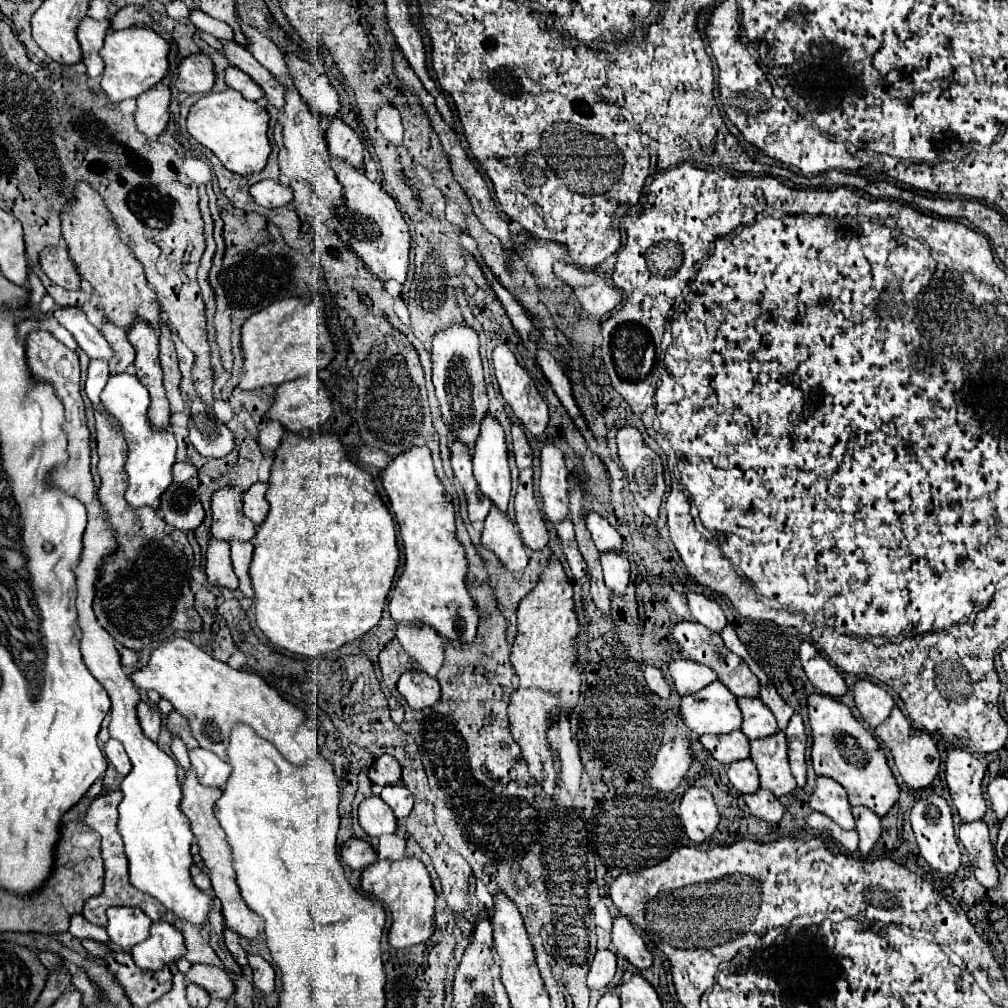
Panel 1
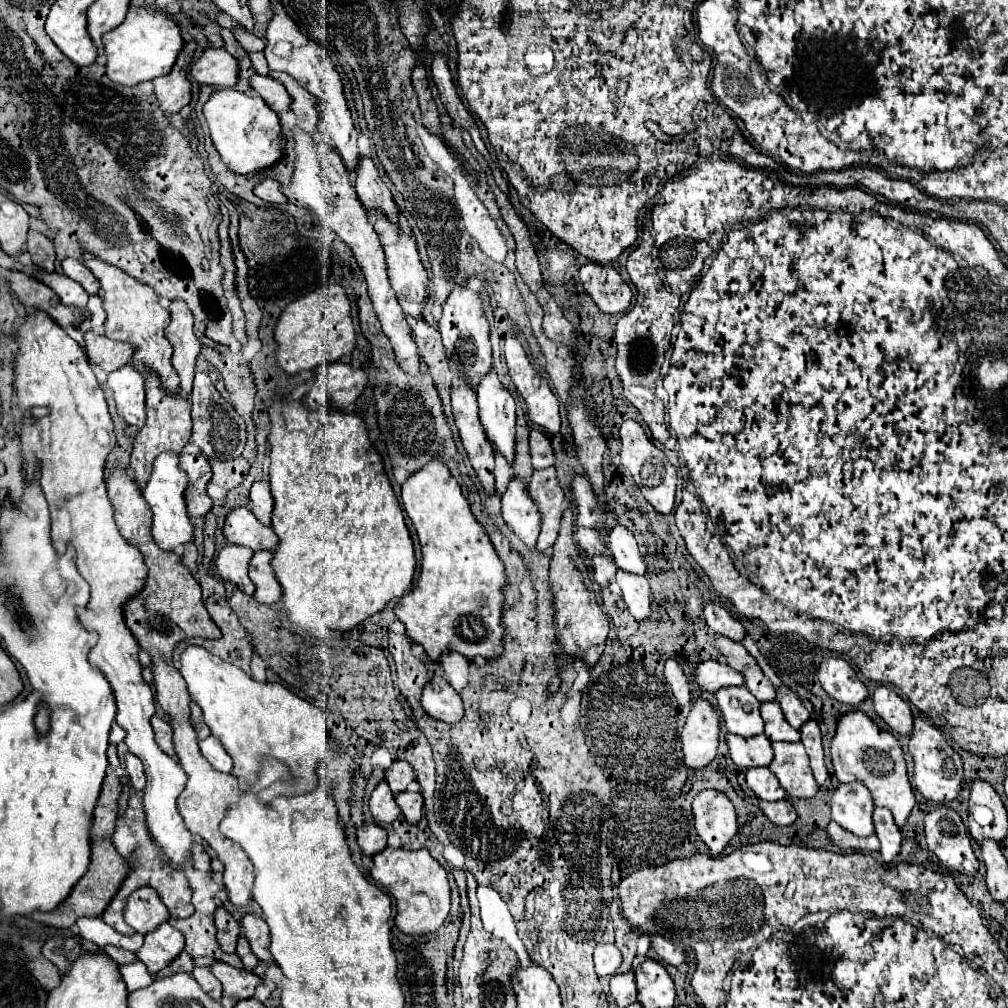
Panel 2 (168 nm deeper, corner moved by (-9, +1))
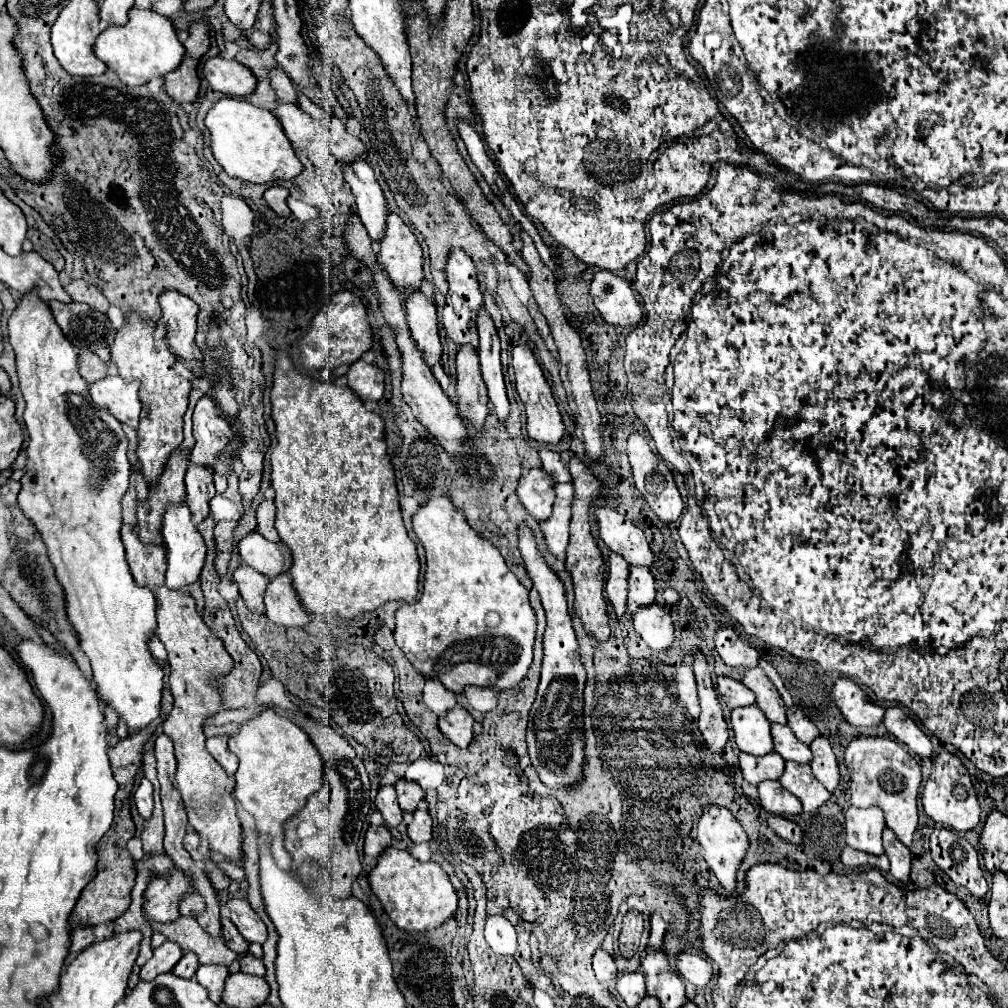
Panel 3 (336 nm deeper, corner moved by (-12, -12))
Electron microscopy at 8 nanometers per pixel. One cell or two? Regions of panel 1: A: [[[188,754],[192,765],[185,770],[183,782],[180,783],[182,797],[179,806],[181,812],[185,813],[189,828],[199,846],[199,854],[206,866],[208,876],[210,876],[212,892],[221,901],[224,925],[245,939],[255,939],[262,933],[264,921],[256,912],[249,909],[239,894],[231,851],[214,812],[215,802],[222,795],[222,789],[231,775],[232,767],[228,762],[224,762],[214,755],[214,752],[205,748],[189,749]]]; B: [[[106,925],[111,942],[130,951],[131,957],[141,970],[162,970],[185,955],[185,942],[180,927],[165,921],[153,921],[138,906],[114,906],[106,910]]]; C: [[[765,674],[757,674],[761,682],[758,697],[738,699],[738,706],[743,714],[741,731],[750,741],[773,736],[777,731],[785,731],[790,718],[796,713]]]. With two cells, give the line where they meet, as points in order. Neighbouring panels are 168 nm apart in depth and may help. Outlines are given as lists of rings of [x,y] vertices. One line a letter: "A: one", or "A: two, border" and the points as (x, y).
A: two, border (192, 764), (196, 777), (202, 783), (221, 789)
B: two, border (153, 921), (149, 928), (149, 935), (136, 943), (130, 950)
C: two, border (758, 696), (774, 717), (780, 730)

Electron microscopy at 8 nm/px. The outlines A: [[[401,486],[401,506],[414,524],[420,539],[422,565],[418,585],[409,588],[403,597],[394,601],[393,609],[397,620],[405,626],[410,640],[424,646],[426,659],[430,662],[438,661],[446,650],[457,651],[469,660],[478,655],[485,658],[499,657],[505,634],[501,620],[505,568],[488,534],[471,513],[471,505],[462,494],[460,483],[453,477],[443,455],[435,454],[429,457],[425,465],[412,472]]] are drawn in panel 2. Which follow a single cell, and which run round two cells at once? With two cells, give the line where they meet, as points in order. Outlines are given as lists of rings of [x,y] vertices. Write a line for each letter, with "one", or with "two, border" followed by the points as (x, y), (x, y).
A: one

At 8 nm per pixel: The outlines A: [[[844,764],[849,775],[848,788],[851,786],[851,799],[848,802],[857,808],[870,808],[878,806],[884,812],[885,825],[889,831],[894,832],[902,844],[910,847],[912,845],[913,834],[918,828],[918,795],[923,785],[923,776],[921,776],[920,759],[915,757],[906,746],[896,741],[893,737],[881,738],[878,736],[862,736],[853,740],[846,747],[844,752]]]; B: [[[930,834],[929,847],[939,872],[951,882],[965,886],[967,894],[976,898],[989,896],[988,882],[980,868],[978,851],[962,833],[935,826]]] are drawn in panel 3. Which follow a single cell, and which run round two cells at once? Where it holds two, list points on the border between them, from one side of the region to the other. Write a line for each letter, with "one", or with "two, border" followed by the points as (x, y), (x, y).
A: one
B: one

